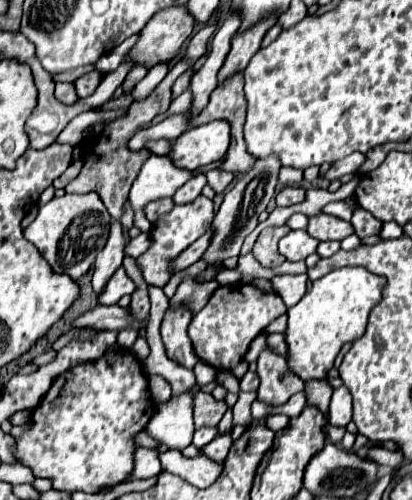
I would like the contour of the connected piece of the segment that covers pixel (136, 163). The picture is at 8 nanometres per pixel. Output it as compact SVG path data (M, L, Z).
M212 25L202 27L202 29L190 39L190 45L188 45L188 49L186 49L184 59L180 59L180 61L168 71L168 75L166 75L164 81L156 87L156 91L154 91L146 101L132 103L132 105L128 107L128 115L126 115L126 117L116 119L116 121L110 121L110 123L106 125L106 129L102 131L102 135L98 137L98 141L92 145L90 151L94 151L94 153L86 157L80 175L78 175L74 181L70 181L70 183L66 185L66 193L90 193L90 191L94 191L94 193L100 195L102 203L106 205L108 213L110 213L114 219L120 219L120 217L122 217L122 205L124 205L124 201L128 199L130 185L132 185L132 181L136 179L136 175L138 175L142 163L148 159L148 151L130 151L130 149L128 149L128 139L130 139L144 123L150 123L154 117L162 115L162 113L168 109L168 105L170 105L170 89L172 89L174 81L176 81L184 71L188 71L188 69L196 63L196 59L200 59L200 57L206 53L208 39L212 37L214 31L216 31L216 27L212 27Z

